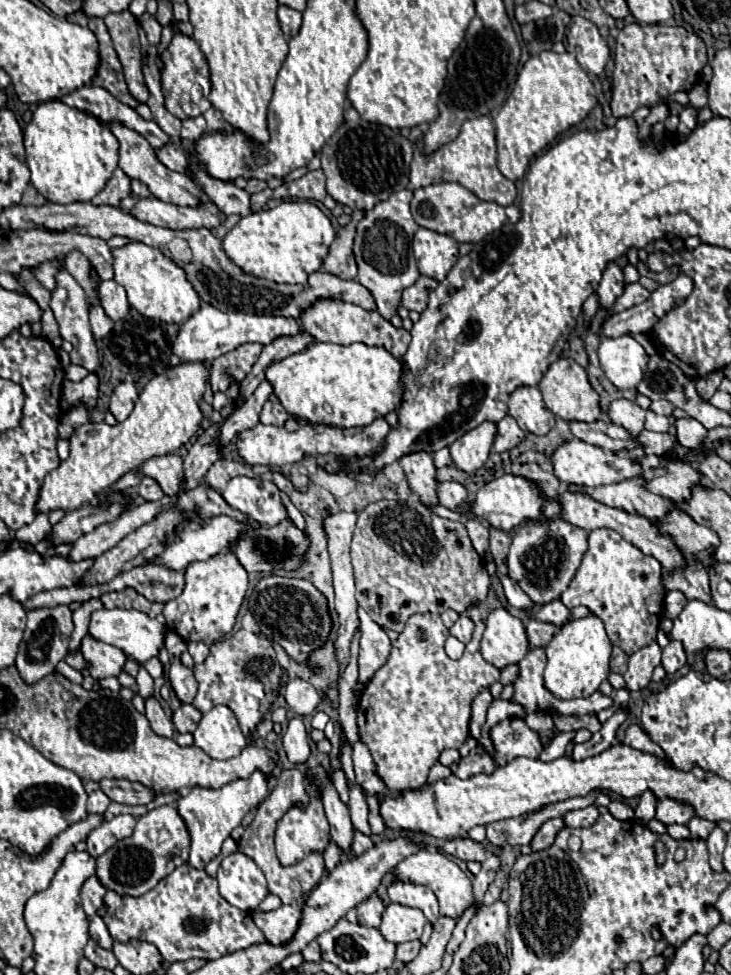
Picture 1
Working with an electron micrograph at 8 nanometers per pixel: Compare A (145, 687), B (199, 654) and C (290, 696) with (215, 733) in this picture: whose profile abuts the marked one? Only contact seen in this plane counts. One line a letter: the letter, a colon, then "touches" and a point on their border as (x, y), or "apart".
A: apart
B: apart
C: apart

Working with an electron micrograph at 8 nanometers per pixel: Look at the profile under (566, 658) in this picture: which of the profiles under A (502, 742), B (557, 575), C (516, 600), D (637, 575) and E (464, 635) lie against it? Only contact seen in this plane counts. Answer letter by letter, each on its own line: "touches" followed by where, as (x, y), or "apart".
A: apart
B: apart
C: apart
D: touches (604, 627)
E: apart

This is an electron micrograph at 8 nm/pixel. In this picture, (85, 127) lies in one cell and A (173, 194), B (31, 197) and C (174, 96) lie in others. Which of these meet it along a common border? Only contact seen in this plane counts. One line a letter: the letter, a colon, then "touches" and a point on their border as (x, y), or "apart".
A: touches (118, 143)
B: touches (38, 191)
C: apart

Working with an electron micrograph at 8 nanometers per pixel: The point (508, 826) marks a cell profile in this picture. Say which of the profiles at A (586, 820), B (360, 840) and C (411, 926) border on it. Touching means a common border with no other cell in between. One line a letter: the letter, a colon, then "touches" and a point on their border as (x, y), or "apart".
A: touches (578, 809)
B: apart
C: apart

